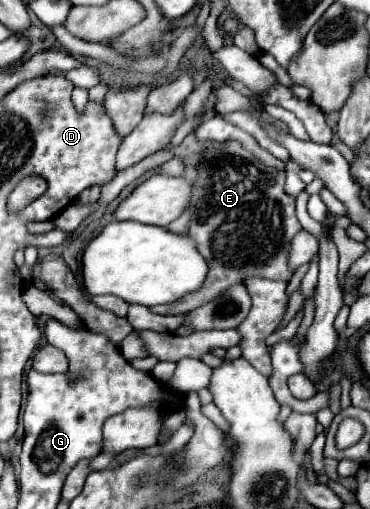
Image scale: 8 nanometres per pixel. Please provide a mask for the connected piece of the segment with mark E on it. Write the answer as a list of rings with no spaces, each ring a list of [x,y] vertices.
[[[190,132],[178,146],[170,148],[170,150],[160,150],[156,154],[150,154],[148,158],[140,160],[136,164],[136,168],[126,168],[124,172],[118,172],[116,178],[108,184],[108,188],[102,188],[100,200],[92,206],[68,206],[64,212],[60,212],[54,218],[54,226],[64,230],[64,232],[74,232],[76,226],[92,212],[96,210],[100,204],[108,204],[110,200],[114,200],[120,190],[124,186],[128,186],[130,182],[134,182],[136,178],[140,178],[144,172],[154,170],[158,164],[162,164],[164,160],[172,160],[172,158],[180,158],[184,160],[184,174],[182,176],[196,176],[190,178],[190,186],[192,186],[192,194],[190,194],[190,206],[184,208],[184,212],[166,226],[168,232],[172,234],[188,234],[198,252],[202,254],[202,258],[208,264],[208,276],[202,284],[200,290],[190,292],[186,296],[182,296],[180,300],[172,302],[168,308],[170,312],[166,312],[166,306],[154,306],[150,308],[154,314],[182,314],[182,312],[190,312],[194,308],[198,308],[200,304],[206,304],[208,300],[214,300],[220,292],[224,292],[228,286],[242,282],[246,276],[262,276],[268,280],[288,280],[292,276],[292,272],[286,266],[286,258],[288,258],[288,244],[292,240],[292,236],[302,228],[300,222],[294,216],[294,198],[288,196],[282,188],[284,188],[284,172],[266,168],[264,164],[260,164],[248,150],[244,150],[236,140],[226,140],[226,142],[210,142],[210,140],[196,140],[196,132]]]

